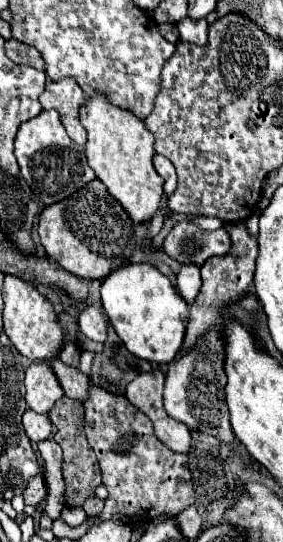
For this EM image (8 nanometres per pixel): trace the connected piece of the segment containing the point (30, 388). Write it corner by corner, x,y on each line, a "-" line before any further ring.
33,363
25,371
25,399
37,413
49,413
57,399
63,397
63,389
49,363

